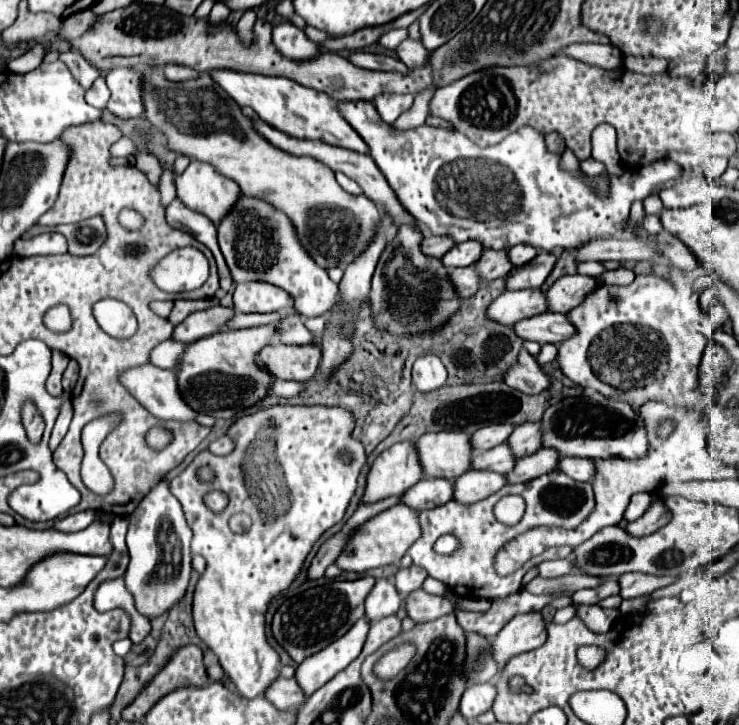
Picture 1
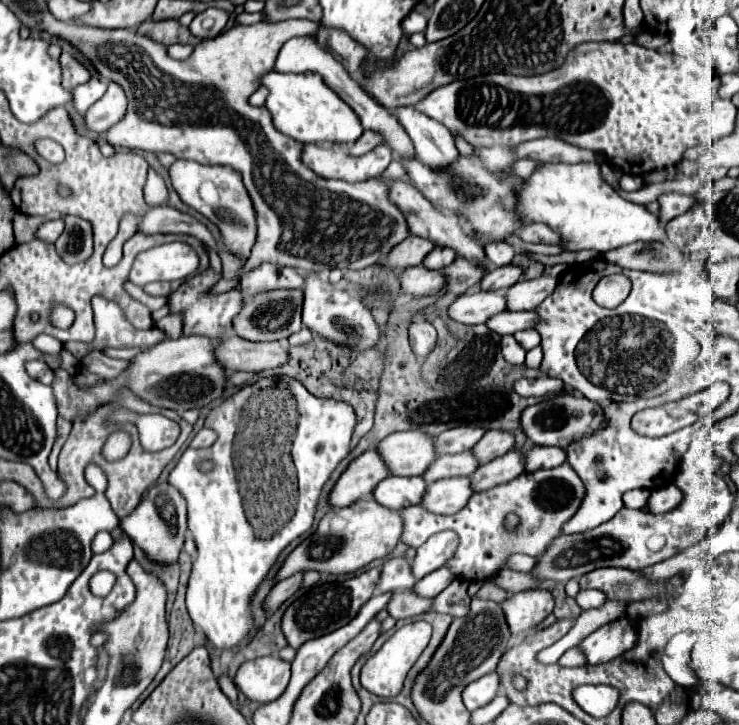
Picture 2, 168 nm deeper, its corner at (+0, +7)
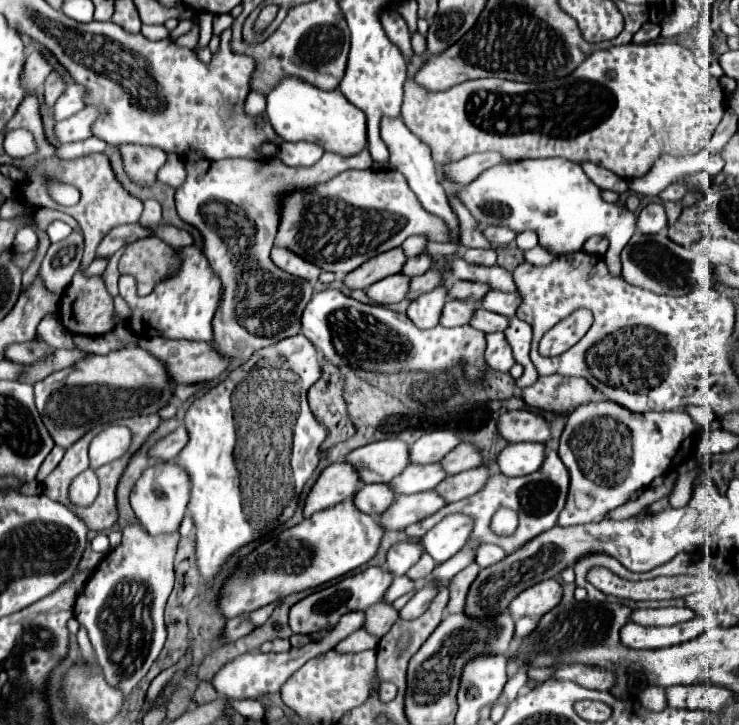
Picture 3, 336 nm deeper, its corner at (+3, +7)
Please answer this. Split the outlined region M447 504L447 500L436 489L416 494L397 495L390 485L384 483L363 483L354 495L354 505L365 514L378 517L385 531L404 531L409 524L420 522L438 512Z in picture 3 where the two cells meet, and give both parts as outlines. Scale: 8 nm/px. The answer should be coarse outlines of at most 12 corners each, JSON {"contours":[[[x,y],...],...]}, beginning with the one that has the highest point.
{"contours":[[[363,483],[354,505],[380,517],[398,497],[390,485]],[[436,489],[399,495],[378,520],[404,531],[447,500]]]}

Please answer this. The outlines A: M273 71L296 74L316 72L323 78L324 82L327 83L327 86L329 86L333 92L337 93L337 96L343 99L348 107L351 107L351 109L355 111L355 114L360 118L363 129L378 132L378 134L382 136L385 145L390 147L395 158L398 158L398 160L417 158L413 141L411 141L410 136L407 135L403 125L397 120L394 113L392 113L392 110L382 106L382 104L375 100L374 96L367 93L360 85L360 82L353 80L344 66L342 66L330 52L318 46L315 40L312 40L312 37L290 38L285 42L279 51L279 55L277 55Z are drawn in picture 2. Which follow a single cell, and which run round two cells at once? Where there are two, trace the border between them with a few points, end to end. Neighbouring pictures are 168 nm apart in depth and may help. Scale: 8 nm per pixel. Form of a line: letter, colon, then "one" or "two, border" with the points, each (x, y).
A: one

